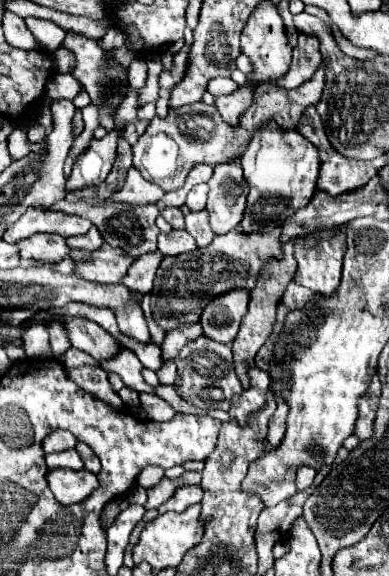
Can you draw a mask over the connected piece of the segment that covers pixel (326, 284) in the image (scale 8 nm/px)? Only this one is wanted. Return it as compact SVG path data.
M336 227L338 231L334 233L334 237L330 239L318 239L316 245L306 247L306 235L298 235L294 237L294 257L298 261L298 273L294 277L294 281L302 287L308 287L316 293L322 295L332 295L338 289L340 283L340 275L342 275L342 259L346 253L346 235L340 231L340 227Z

